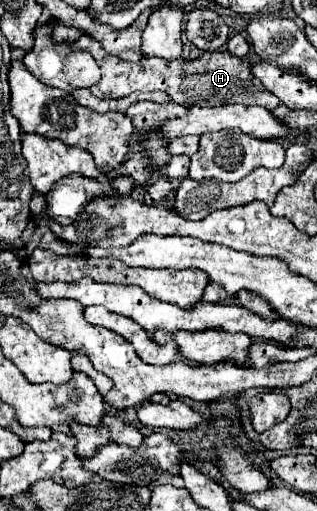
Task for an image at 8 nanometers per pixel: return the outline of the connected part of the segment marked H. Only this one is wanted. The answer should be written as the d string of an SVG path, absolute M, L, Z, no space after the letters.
M81 37L77 47L83 47L93 55L97 65L101 67L101 81L93 85L91 93L99 99L121 99L131 95L133 91L165 91L179 105L199 105L199 107L215 107L221 103L241 103L241 105L261 105L265 109L277 107L281 101L269 93L262 83L251 75L253 63L249 59L235 57L227 51L203 53L197 59L161 59L161 57L143 57L137 63L123 61L111 53L107 53L101 43L93 37Z

